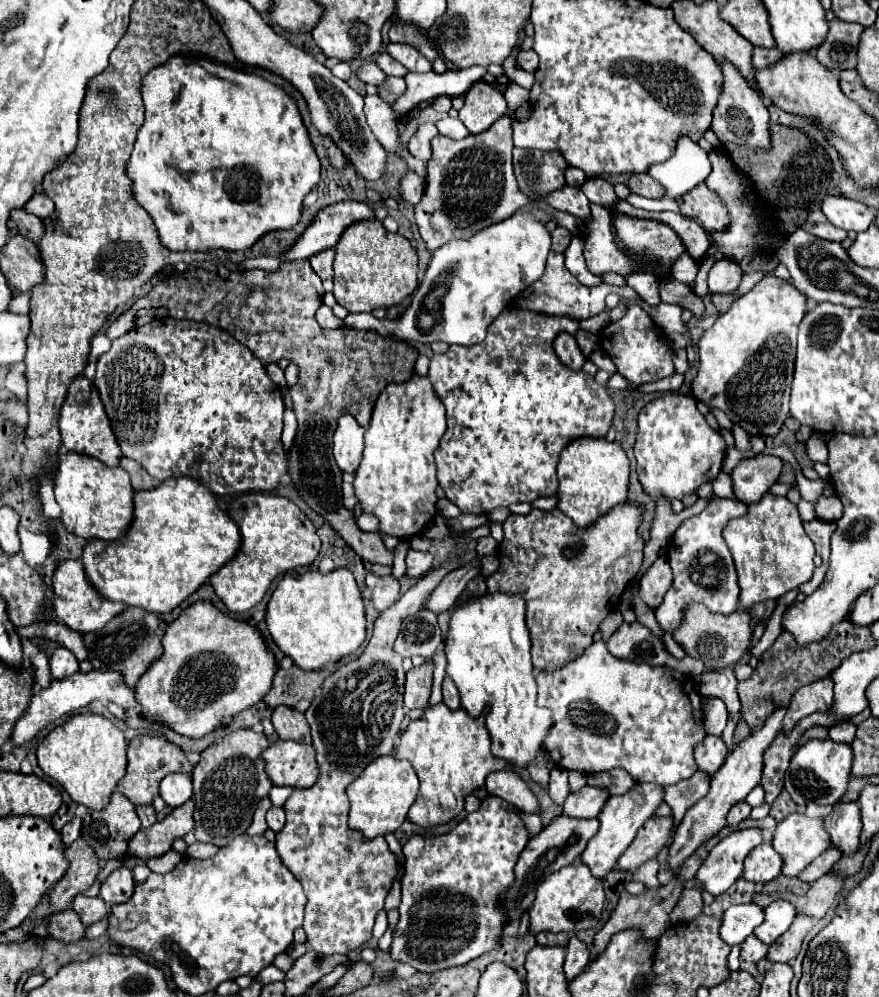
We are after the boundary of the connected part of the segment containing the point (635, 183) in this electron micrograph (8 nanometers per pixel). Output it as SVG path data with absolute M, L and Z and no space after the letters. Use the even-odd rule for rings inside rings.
M648 173L632 175L628 187L630 187L632 193L638 193L638 195L644 195L644 197L650 197L650 199L664 197L664 187L658 181L654 181Z

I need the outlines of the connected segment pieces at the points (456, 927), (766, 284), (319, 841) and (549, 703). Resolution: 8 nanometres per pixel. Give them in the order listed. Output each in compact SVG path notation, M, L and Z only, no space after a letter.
M490 795L480 809L468 813L450 833L438 837L414 835L404 847L406 873L402 879L400 921L394 929L390 957L432 973L458 967L492 951L506 925L498 895L514 881L514 865L530 839L516 809Z
M766 275L746 295L742 295L716 323L704 331L698 341L698 373L692 379L692 395L712 409L724 411L732 423L740 425L748 435L776 437L790 417L790 383L796 359L796 333L804 317L806 297L784 279Z
M458 551L450 555L446 565L430 571L412 589L408 589L400 601L380 613L364 653L336 669L324 681L322 693L312 699L306 711L320 775L310 789L294 791L284 803L286 825L276 835L276 849L284 865L302 883L308 897L304 931L308 935L308 945L316 953L348 955L362 947L364 941L372 937L374 919L378 911L384 909L384 899L394 883L396 859L390 853L388 843L384 839L362 839L346 825L346 787L374 759L392 753L394 739L404 719L404 669L402 657L394 651L400 623L406 615L420 611L426 597L432 593L432 587L436 587L440 579L456 567Z
M604 641L592 643L580 657L576 657L574 661L570 661L566 667L558 669L558 671L540 671L536 675L536 683L538 683L538 705L540 707L548 707L554 713L554 727L550 731L550 735L544 741L544 747L548 751L548 755L552 757L552 761L566 769L566 771L582 771L582 773L596 773L596 771L612 771L612 769L624 769L636 783L656 783L656 785L676 785L682 779L692 777L692 773L698 769L694 763L694 747L704 741L706 731L704 731L704 711L702 711L702 701L694 701L688 693L686 693L686 675L680 671L674 671L666 665L660 667L652 667L652 665L644 665L644 663L634 663L634 661L622 661L616 659L614 655L610 655L610 651L606 649Z

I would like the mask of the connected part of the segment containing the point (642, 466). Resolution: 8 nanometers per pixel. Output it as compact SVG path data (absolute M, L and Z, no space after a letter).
M662 395L650 401L638 415L638 437L634 443L638 479L654 501L660 497L668 501L682 499L694 493L702 483L714 481L722 471L724 449L726 443L722 435L706 423L692 395Z

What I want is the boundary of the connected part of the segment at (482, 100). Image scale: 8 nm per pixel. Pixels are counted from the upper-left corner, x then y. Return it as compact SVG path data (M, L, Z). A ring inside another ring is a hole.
M486 81L474 83L464 95L464 107L460 109L460 121L470 133L482 133L494 125L506 111L504 95Z

